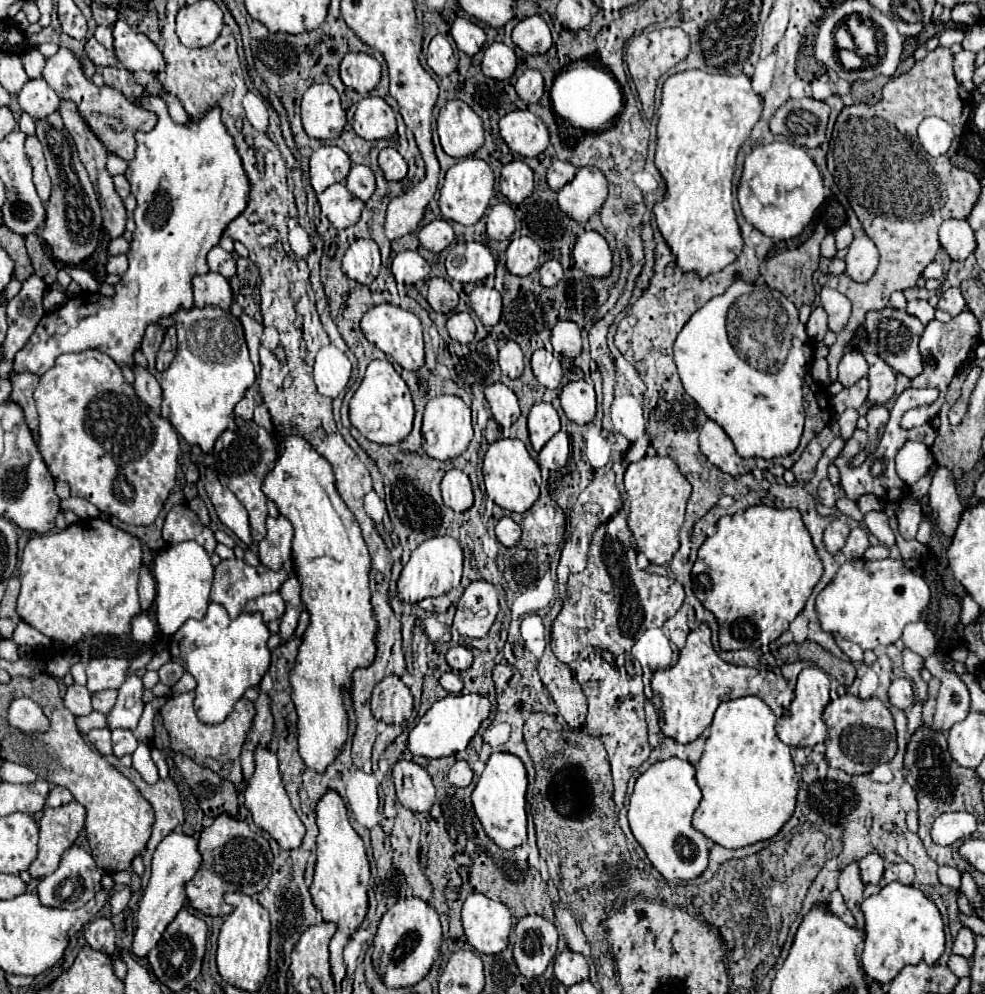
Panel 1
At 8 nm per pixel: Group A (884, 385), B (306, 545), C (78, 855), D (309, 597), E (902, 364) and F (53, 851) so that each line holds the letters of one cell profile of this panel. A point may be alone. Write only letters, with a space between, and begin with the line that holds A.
A
B D
C
E
F

